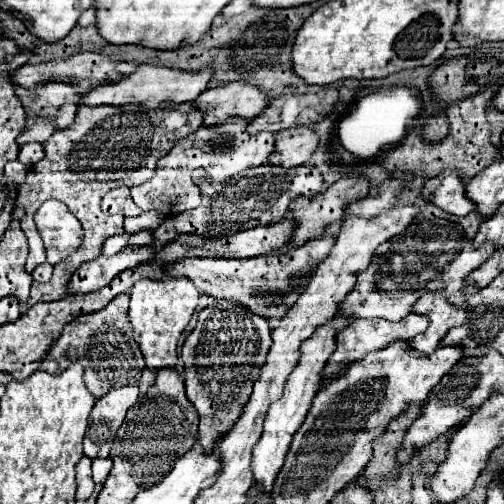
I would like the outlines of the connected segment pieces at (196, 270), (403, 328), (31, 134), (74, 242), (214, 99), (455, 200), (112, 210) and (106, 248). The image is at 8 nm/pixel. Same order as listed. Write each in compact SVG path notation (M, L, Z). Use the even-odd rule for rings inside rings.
M319 238L311 240L299 248L291 248L285 254L269 254L259 258L243 258L243 260L211 260L211 258L185 258L181 262L175 262L167 266L169 276L185 276L195 282L199 292L213 296L215 300L235 300L245 304L251 312L267 318L267 320L279 320L287 314L287 310L293 306L293 302L299 298L303 288L309 282L309 276L301 278L301 288L291 292L291 274L299 270L311 270L315 268L325 256L329 256L331 248L335 244L335 238Z
M409 314L407 318L399 320L399 322L389 322L389 320L351 320L347 328L343 328L341 332L337 332L335 342L337 342L337 350L331 354L331 358L327 360L327 366L323 370L323 380L331 380L337 376L337 368L347 368L349 364L361 360L365 354L373 352L373 350L381 350L387 348L389 344L393 344L393 340L411 340L413 336L425 332L425 328L429 326L429 320L421 314Z
M49 82L49 84L41 84L33 90L25 90L21 86L15 88L15 94L19 96L19 100L23 102L23 108L27 112L27 126L21 132L21 136L17 138L19 148L23 144L29 142L47 142L51 138L51 134L55 134L57 130L67 128L77 112L77 100L81 98L77 86L71 84L61 84L61 82Z
M47 200L35 214L35 224L43 236L49 264L57 264L73 254L83 240L79 220L57 200Z
M233 82L221 88L205 90L195 102L195 108L201 108L205 120L203 126L217 126L229 118L253 120L267 106L265 94L243 82Z
M445 170L441 176L431 178L425 182L423 200L435 204L443 212L455 214L455 216L467 216L469 212L475 210L475 204L467 200L465 196L465 184L455 172Z
M127 186L113 188L109 194L105 194L103 202L101 202L101 208L103 208L105 214L123 214L123 216L139 216L143 212L131 200L131 194L129 194Z
M119 234L119 236L111 236L111 238L107 238L105 242L103 242L103 256L113 256L113 254L117 254L119 250L123 250L125 246L127 246L127 240L129 240L131 236L129 234Z

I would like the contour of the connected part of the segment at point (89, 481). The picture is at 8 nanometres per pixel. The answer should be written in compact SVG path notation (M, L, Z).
M87 456L77 464L77 500L87 500L93 494L93 478L91 478L91 460Z

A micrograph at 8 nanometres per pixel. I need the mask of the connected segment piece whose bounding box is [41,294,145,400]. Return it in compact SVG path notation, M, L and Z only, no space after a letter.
M121 294L121 296L113 298L111 304L107 304L107 308L93 312L93 314L79 316L77 320L73 320L63 330L57 344L43 358L41 370L57 374L65 366L73 364L73 360L79 360L79 364L85 368L87 390L97 400L117 386L137 384L141 378L141 372L145 368L145 360L143 360L143 354L141 354L137 342L131 336L127 306L129 306L129 294Z

